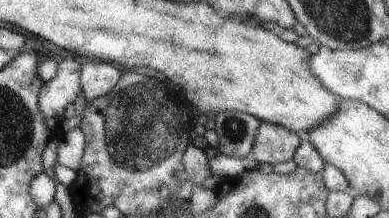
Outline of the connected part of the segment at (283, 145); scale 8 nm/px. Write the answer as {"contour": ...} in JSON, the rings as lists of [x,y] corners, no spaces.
{"contour":[[[261,122],[255,132],[249,155],[258,164],[274,166],[292,159],[301,141],[300,133],[294,133],[280,125]]]}

